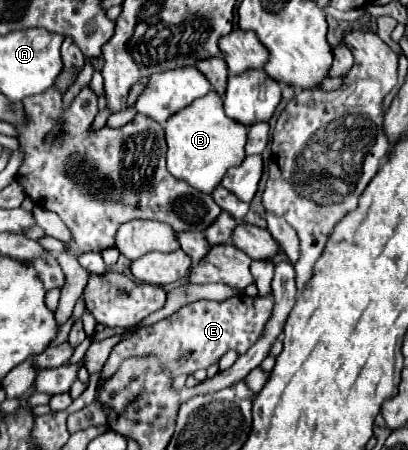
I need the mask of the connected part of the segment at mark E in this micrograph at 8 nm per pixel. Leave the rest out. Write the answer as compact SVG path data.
M236 295L226 301L194 301L174 315L136 331L132 337L126 341L118 343L104 369L102 369L102 379L108 379L110 373L114 373L124 357L132 355L156 355L156 359L172 373L172 377L178 375L192 375L198 369L208 369L212 363L216 363L226 351L234 349L240 355L246 353L256 339L262 335L266 321L270 319L272 313L272 297L246 297L246 295Z

